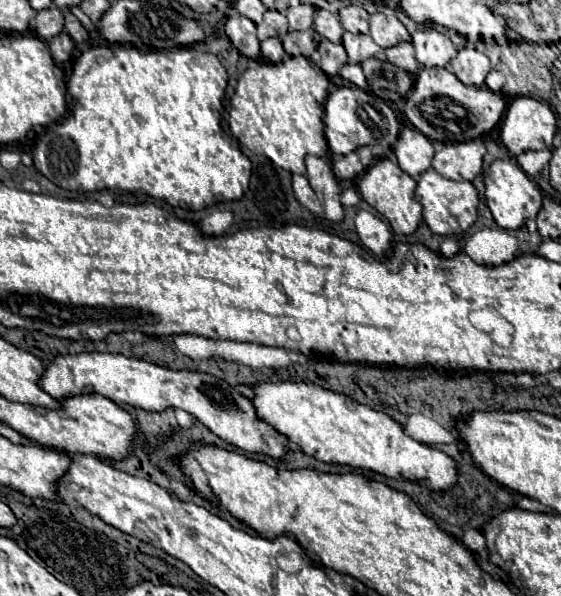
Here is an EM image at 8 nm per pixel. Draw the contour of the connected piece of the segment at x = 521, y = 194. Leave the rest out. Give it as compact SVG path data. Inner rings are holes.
M498 159L490 165L484 175L486 183L486 205L490 207L494 221L502 229L520 229L526 219L536 219L542 207L542 193L540 187L522 171L520 165L512 159Z

